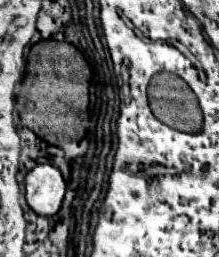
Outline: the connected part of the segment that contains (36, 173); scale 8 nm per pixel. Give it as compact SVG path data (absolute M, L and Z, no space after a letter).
M37 164L25 176L25 200L39 216L53 216L59 212L65 196L65 180L51 164Z

